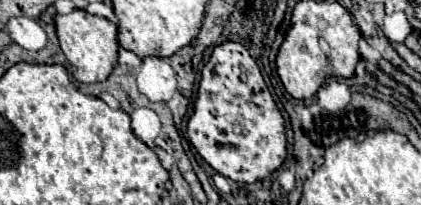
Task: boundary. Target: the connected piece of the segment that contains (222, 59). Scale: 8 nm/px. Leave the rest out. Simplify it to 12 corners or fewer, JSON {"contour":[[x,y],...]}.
{"contour":[[244,45],[204,65],[188,135],[236,183],[288,155]]}

